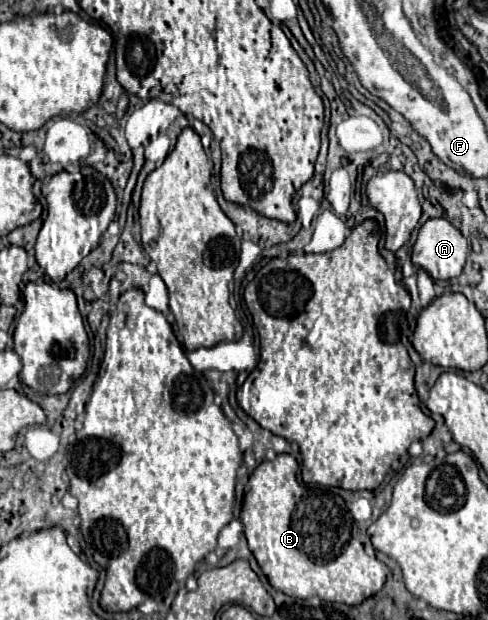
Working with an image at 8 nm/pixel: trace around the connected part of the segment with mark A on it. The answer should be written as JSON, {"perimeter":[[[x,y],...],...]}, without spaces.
{"perimeter":[[[431,218],[427,220],[417,236],[417,242],[413,246],[413,264],[421,266],[425,272],[429,272],[429,276],[433,280],[449,280],[449,278],[457,278],[463,272],[465,260],[469,256],[471,248],[467,238],[459,232],[459,228],[455,228],[449,220],[445,218]]]}

